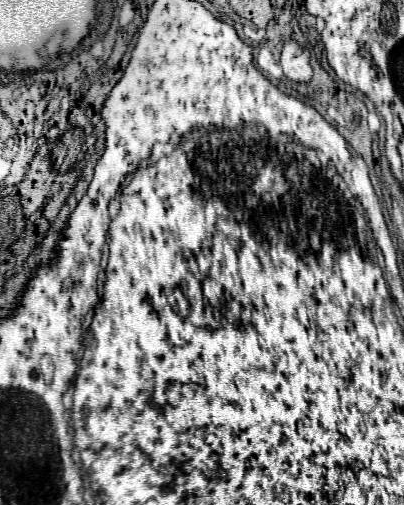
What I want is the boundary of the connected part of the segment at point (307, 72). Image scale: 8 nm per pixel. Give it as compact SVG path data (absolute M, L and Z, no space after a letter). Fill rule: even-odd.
M287 41L283 45L283 53L281 53L281 67L287 79L291 81L311 81L313 77L313 69L309 65L309 49L301 47L297 41Z

